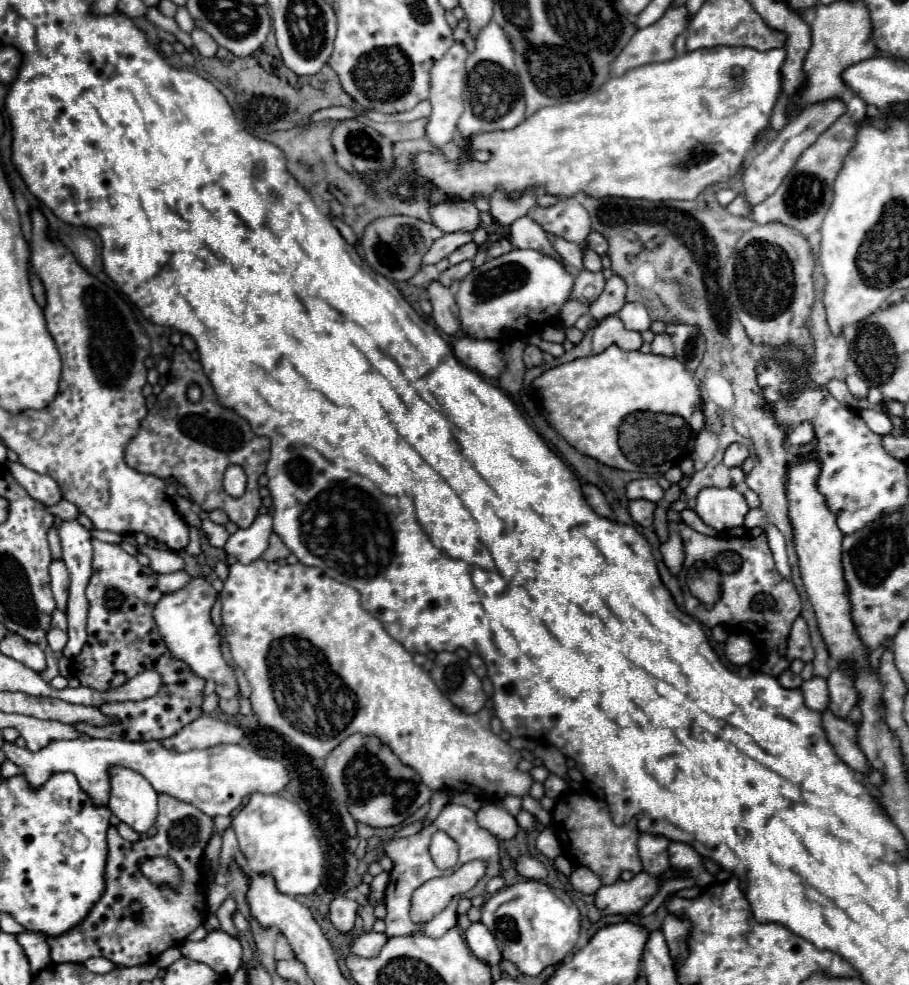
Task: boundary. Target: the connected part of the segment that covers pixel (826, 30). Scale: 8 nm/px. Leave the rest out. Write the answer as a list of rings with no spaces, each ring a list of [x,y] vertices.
[[[834,1],[832,5],[820,5],[812,23],[812,47],[804,59],[806,81],[786,105],[786,115],[820,101],[844,99],[848,87],[842,81],[842,71],[854,63],[872,59],[874,53],[876,45],[870,35],[870,15],[862,1]]]

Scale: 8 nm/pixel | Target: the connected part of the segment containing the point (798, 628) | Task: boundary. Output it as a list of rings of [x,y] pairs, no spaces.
[[[798,617],[792,625],[790,639],[788,639],[788,659],[802,659],[804,663],[810,663],[814,659],[814,649],[810,645],[808,627],[802,617]]]

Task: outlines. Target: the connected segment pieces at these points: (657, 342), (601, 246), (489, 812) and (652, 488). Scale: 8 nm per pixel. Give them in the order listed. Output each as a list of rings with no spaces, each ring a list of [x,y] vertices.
[[[656,333],[654,335],[652,353],[666,355],[666,357],[674,357],[674,345],[672,345],[672,339],[668,337],[668,333]]]
[[[596,231],[588,233],[588,237],[586,237],[586,245],[588,245],[590,249],[594,249],[598,255],[606,253],[606,249],[608,249],[608,243],[606,243],[606,239],[604,239],[600,233],[596,233]]]
[[[486,803],[476,813],[476,821],[482,829],[490,831],[498,839],[510,839],[516,835],[516,819],[500,803]]]
[[[646,477],[646,479],[634,479],[634,481],[630,481],[626,485],[626,497],[628,499],[646,499],[646,501],[658,503],[658,501],[662,501],[662,495],[664,495],[664,491],[650,477]]]

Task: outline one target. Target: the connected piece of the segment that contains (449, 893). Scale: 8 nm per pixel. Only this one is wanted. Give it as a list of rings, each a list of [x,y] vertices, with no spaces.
[[[470,861],[448,877],[426,881],[412,895],[412,905],[416,905],[416,921],[426,921],[434,913],[442,911],[452,897],[470,891],[480,881],[484,871],[486,865],[482,861]]]

